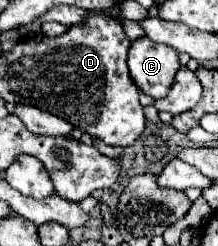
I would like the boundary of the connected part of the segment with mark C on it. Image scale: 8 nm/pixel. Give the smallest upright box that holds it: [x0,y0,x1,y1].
[128,37,180,99]

